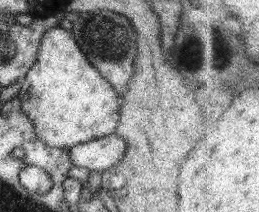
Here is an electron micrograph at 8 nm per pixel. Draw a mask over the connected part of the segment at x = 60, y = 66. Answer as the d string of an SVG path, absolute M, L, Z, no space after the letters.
M59 25L48 30L40 40L40 50L34 66L26 72L22 86L18 92L20 110L28 116L36 136L56 148L70 149L72 146L84 144L114 133L120 122L120 106L122 98L115 92L114 86L94 68L86 55L80 50L76 39L70 32Z

